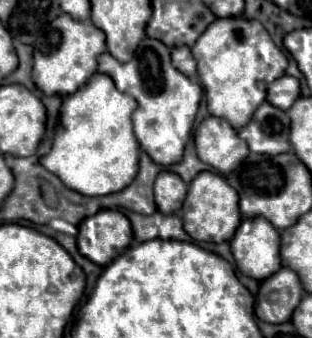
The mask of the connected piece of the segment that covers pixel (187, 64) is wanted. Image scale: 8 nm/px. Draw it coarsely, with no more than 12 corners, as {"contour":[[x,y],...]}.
{"contour":[[173,47],[175,69],[189,79],[197,77],[197,65],[189,47]]}

